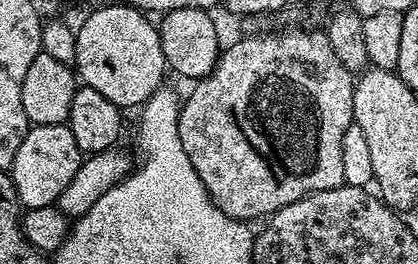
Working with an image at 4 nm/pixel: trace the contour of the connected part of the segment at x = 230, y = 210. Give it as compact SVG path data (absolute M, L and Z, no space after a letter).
M287 30L284 34L255 34L252 38L243 38L231 47L224 49L219 56L219 62L209 72L209 76L198 79L194 83L191 95L182 99L179 108L179 135L181 148L185 148L185 156L189 156L197 176L201 176L201 184L209 192L213 204L225 212L225 216L240 220L262 219L270 216L276 210L285 208L285 204L293 204L293 200L301 200L313 192L321 192L329 188L344 185L341 172L341 140L345 136L345 128L349 128L355 121L353 116L353 92L355 78L341 60L337 60L333 48L329 45L326 33L319 30Z

